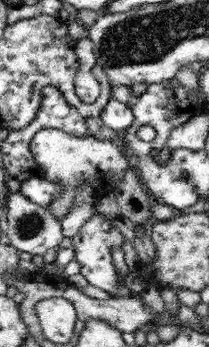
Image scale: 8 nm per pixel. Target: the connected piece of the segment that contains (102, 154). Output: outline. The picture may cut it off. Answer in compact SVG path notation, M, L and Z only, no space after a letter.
M41 129L32 137L30 150L38 163L39 177L56 181L62 187L56 199L47 205L50 214L59 220L71 211L81 181L95 185L95 181L102 179L113 186L115 181L123 179L125 169L129 168L127 155L125 156L124 150L119 149L117 143L105 138L95 138L91 134L87 137L76 137L61 129Z

